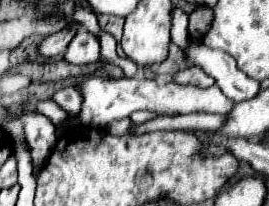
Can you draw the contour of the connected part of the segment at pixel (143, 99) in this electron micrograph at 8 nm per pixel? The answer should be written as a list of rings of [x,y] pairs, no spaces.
[[[89,77],[81,83],[83,93],[83,107],[81,107],[81,123],[103,129],[107,123],[115,119],[125,119],[137,109],[147,109],[159,115],[181,115],[181,113],[219,113],[225,115],[233,109],[235,101],[227,99],[219,93],[219,87],[193,87],[193,85],[179,85],[175,81],[167,81],[159,85],[155,79],[103,79],[103,77]]]

